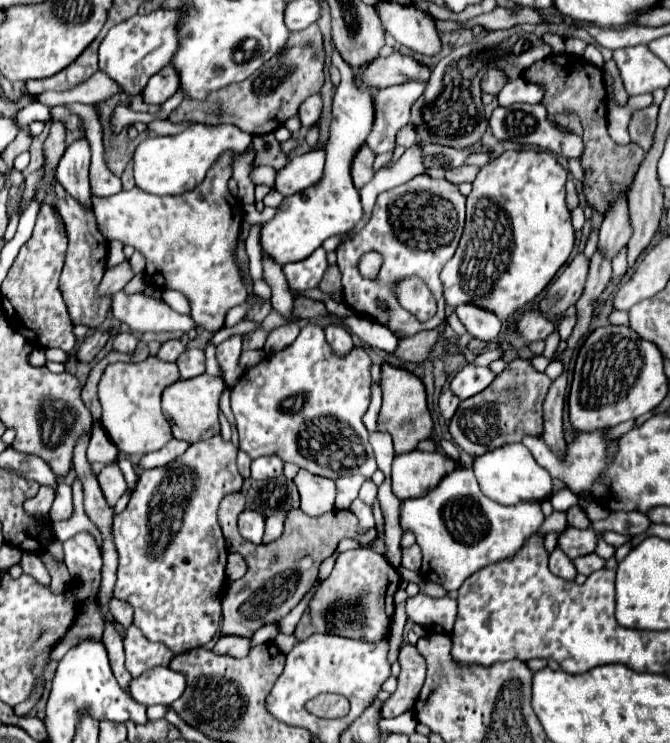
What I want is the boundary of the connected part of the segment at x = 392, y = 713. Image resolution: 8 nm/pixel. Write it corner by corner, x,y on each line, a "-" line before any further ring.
405,644
399,652
399,684
395,694
391,694
383,706
381,706
381,718
395,718
403,712
413,710
413,704
421,692
423,680
425,680
425,660
417,646

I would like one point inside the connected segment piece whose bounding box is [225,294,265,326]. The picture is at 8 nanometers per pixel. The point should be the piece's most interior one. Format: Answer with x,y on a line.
239,313

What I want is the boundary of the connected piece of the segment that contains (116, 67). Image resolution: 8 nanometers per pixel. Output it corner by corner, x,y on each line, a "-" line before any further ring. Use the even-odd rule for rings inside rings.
159,8
151,14
139,16
113,26
103,38
98,50
98,66
101,72
111,76
123,86
127,94
139,94
147,80
171,62
179,48
179,8

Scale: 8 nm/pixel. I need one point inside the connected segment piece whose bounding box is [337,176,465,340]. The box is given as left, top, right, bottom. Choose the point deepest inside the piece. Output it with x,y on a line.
416,226

